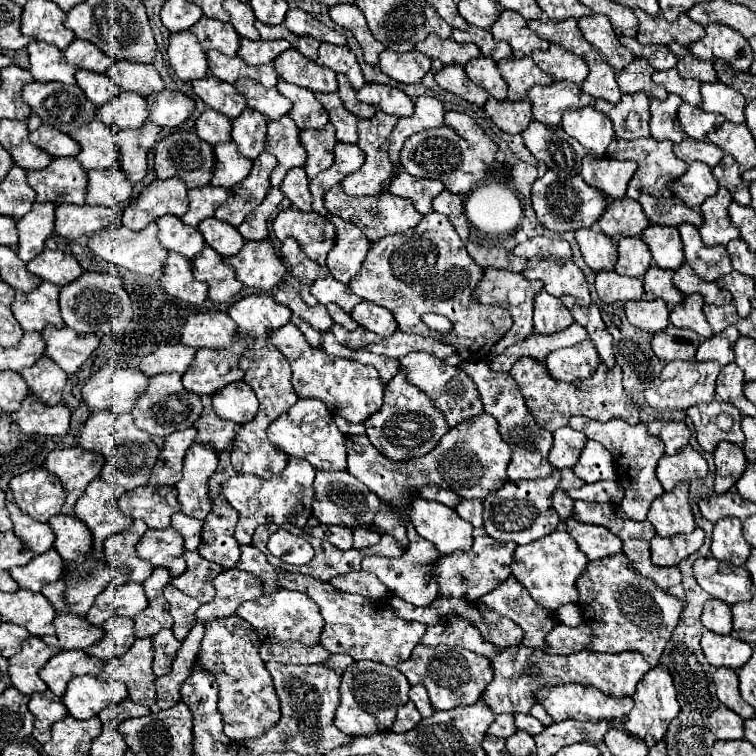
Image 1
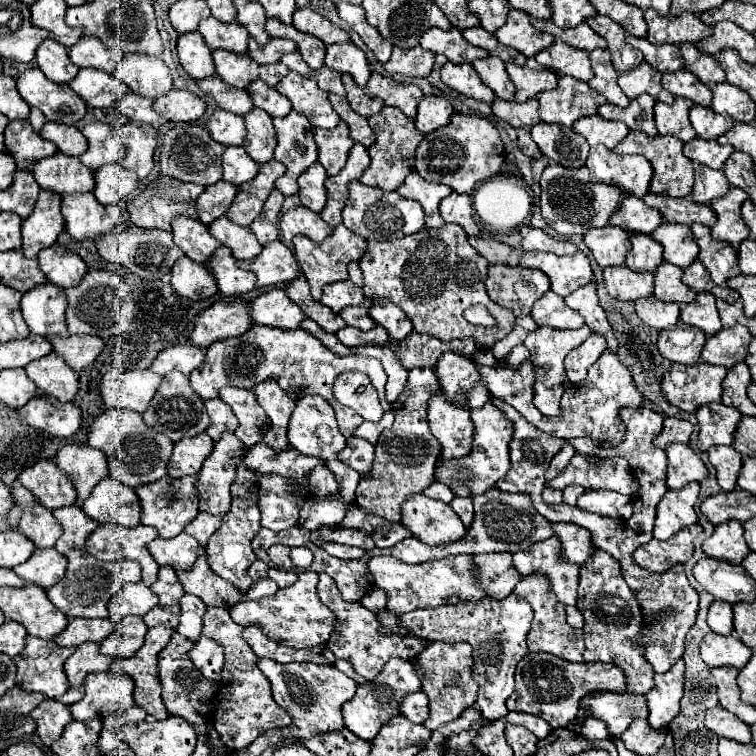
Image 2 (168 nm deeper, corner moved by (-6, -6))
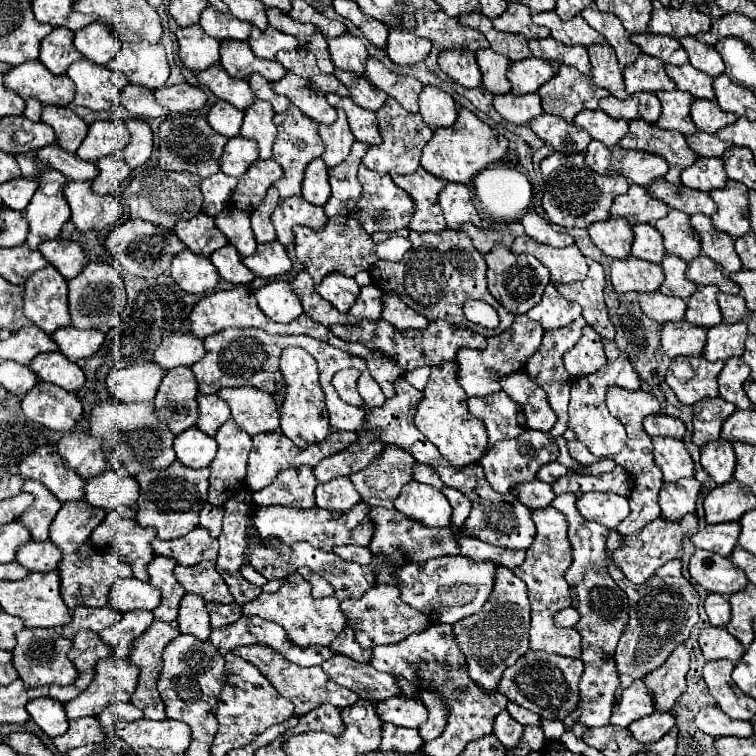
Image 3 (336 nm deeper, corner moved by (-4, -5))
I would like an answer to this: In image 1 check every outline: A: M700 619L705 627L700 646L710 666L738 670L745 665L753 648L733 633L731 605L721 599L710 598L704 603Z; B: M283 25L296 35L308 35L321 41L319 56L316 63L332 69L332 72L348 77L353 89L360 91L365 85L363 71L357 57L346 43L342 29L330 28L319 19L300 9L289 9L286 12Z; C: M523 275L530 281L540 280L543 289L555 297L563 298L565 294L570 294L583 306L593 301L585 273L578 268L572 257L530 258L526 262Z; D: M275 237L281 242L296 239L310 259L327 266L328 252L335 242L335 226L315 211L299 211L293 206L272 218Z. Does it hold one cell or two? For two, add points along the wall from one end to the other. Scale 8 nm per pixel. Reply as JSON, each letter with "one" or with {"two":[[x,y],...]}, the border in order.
{"A":{"two":[[705,630],[711,630],[720,634],[732,633]]},"B":{"two":[[321,43],[334,44],[346,44]]},"C":"one","D":"one"}

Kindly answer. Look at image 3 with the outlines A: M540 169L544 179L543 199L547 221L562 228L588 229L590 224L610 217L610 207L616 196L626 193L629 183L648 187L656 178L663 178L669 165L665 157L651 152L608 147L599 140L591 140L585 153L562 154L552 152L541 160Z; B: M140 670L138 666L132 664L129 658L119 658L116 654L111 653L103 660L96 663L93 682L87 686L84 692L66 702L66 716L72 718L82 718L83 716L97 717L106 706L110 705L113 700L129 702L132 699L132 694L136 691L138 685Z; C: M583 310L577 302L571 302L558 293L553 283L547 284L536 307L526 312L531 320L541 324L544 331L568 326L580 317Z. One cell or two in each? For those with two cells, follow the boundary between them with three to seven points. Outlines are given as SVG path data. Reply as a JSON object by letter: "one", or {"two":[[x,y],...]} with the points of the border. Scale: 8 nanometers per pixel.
{"A":{"two":[[585,153],[584,161],[597,173],[621,173],[630,181]]},"B":"one","C":"one"}

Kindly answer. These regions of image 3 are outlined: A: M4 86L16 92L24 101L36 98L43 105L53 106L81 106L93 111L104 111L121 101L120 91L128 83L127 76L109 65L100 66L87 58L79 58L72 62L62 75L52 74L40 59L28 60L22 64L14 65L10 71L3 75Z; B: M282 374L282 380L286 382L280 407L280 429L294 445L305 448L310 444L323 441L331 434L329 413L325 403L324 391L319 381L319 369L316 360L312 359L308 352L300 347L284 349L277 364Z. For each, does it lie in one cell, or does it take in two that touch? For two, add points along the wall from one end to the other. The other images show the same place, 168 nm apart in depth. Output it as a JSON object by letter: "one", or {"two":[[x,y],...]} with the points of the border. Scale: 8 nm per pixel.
{"A":{"two":[[65,73],[74,85],[71,104]]},"B":"one"}

